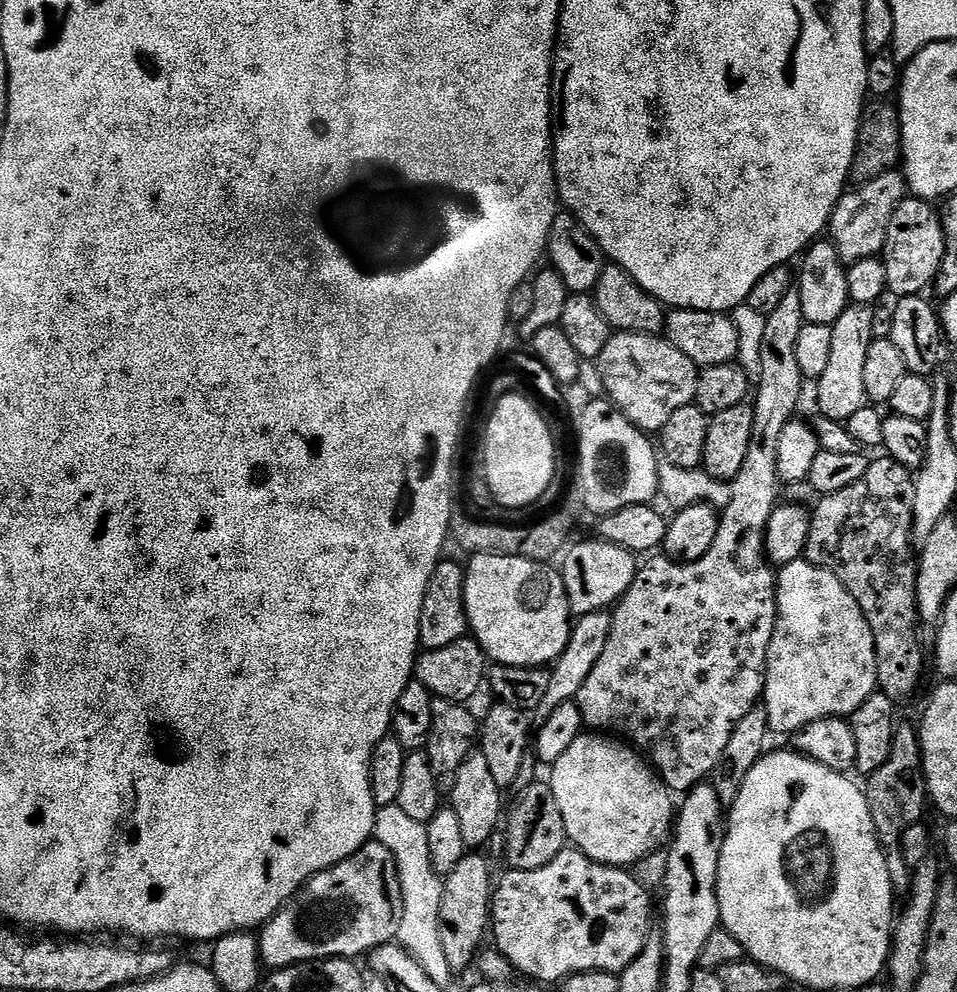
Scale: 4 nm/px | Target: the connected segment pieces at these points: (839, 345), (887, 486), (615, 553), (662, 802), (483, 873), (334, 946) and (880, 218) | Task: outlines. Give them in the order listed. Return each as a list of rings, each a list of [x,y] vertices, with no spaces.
[[[852,304],[831,326],[834,339],[830,346],[830,362],[815,381],[816,404],[820,407],[819,415],[846,422],[858,414],[858,410],[865,408],[868,400],[866,386],[862,386],[866,379],[862,373],[866,371],[866,350],[870,350],[873,340],[874,311],[866,304]]]
[[[887,454],[881,455],[881,457],[881,460],[873,459],[869,463],[866,474],[862,474],[862,478],[858,478],[858,482],[854,482],[854,486],[846,486],[846,490],[838,490],[838,494],[820,496],[817,499],[816,509],[813,507],[810,512],[812,521],[810,522],[810,534],[806,538],[806,550],[804,551],[803,559],[808,560],[811,564],[818,566],[822,570],[830,570],[830,574],[834,574],[834,578],[838,578],[838,582],[842,582],[842,586],[846,586],[850,598],[854,598],[854,602],[858,602],[858,610],[862,610],[862,614],[866,614],[866,622],[870,622],[870,630],[874,634],[877,689],[882,694],[886,694],[886,698],[890,698],[893,704],[903,706],[919,690],[920,678],[924,674],[924,664],[926,668],[926,652],[920,649],[920,631],[922,631],[922,625],[920,623],[920,615],[918,614],[918,606],[916,605],[917,557],[914,555],[914,537],[912,535],[914,486],[916,482],[913,469],[902,466],[897,460],[893,460]]]
[[[599,538],[575,544],[573,543],[562,556],[564,589],[573,617],[579,618],[591,612],[611,609],[626,594],[626,590],[630,590],[634,582],[638,567],[637,553]]]
[[[582,734],[550,772],[571,847],[594,862],[627,869],[669,839],[674,828],[673,797],[652,765],[627,743],[608,734]]]
[[[465,854],[462,862],[454,866],[454,870],[443,877],[442,910],[440,911],[440,929],[442,930],[442,950],[446,953],[453,974],[460,974],[468,967],[473,967],[478,953],[481,951],[484,936],[490,932],[490,909],[494,891],[492,868],[484,854]]]
[[[374,838],[353,856],[310,877],[296,895],[259,929],[260,958],[268,970],[318,960],[351,960],[367,957],[378,946],[399,937],[402,890],[394,854]]]
[[[893,170],[882,174],[882,178],[874,178],[868,184],[862,184],[845,191],[832,211],[832,219],[826,229],[832,245],[838,250],[845,265],[859,260],[870,260],[879,257],[884,251],[884,243],[888,237],[890,218],[894,210],[909,195],[908,186],[904,182],[904,173]]]

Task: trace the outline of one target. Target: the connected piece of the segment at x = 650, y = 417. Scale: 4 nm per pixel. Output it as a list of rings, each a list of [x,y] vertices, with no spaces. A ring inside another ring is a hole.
[[[616,332],[610,342],[606,342],[598,367],[607,399],[645,434],[659,433],[666,422],[670,422],[674,410],[682,410],[682,406],[695,401],[697,366],[663,335]]]

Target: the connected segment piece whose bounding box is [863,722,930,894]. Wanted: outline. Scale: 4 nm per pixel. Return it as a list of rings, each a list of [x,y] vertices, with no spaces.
[[[904,722],[897,723],[896,733],[890,742],[890,756],[872,776],[867,777],[863,785],[866,806],[870,806],[870,818],[874,822],[876,836],[880,839],[880,846],[887,853],[888,873],[892,879],[893,889],[897,893],[907,893],[912,885],[912,872],[906,866],[899,849],[902,834],[910,830],[910,826],[921,823],[924,817],[924,803],[929,803],[930,797],[924,782],[924,769],[921,767],[920,734],[915,727],[912,728]]]

